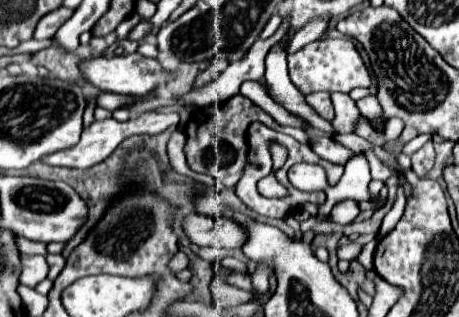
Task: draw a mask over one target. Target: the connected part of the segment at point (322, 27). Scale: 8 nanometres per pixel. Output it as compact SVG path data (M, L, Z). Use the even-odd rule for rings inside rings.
M315 19L315 21L307 23L307 27L301 27L301 31L297 31L295 37L291 39L287 53L295 53L297 49L305 47L307 43L311 43L315 39L321 39L325 35L325 31L329 29L329 21L331 19Z

